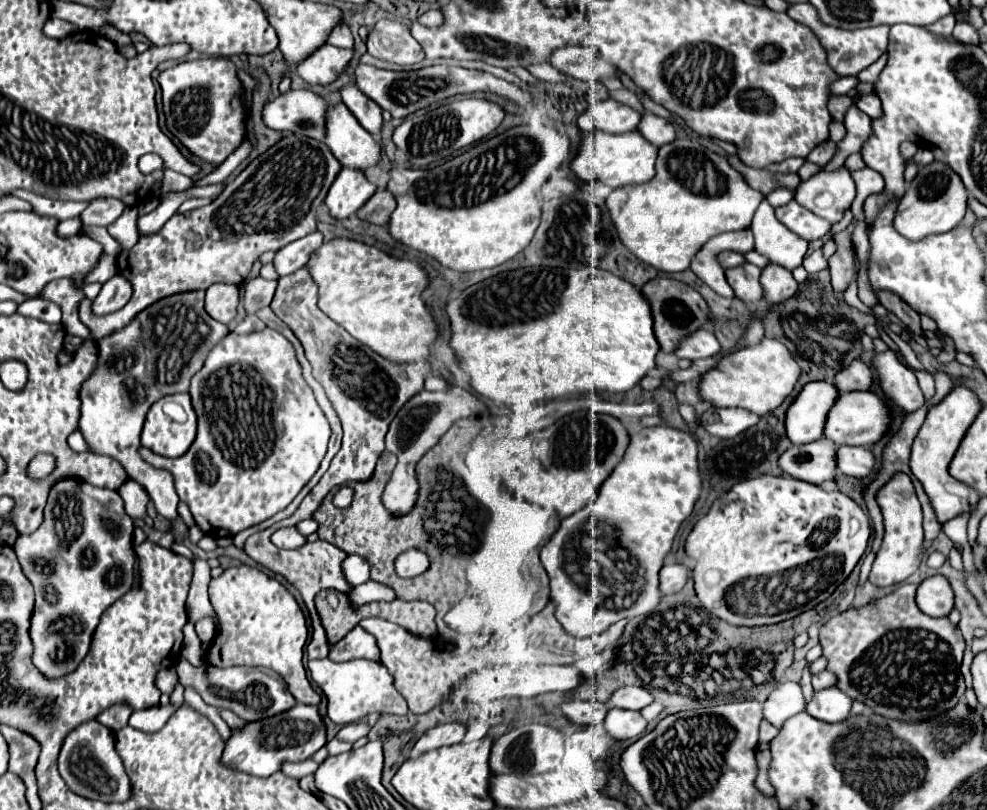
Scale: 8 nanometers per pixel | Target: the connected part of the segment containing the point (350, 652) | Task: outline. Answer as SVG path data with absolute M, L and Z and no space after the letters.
M355 626L341 642L333 644L329 654L329 660L335 660L335 662L347 662L355 658L379 660L379 648L377 648L375 636L371 636L361 626Z

